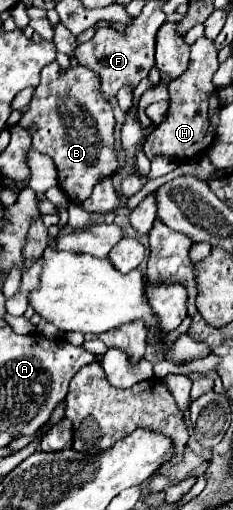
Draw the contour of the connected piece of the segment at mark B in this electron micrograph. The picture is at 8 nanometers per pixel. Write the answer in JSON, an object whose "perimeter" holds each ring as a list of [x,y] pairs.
{"perimeter":[[[56,61],[46,65],[40,85],[34,89],[30,109],[20,117],[18,125],[24,129],[36,125],[32,147],[54,161],[58,169],[58,187],[72,203],[82,203],[100,179],[122,171],[118,149],[114,147],[112,107],[100,93],[100,77],[82,65],[74,65],[68,71],[62,71]]]}

